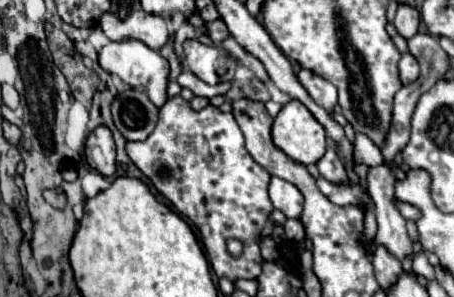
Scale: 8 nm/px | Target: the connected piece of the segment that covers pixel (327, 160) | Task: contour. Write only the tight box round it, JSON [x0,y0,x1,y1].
[318,149,348,185]

